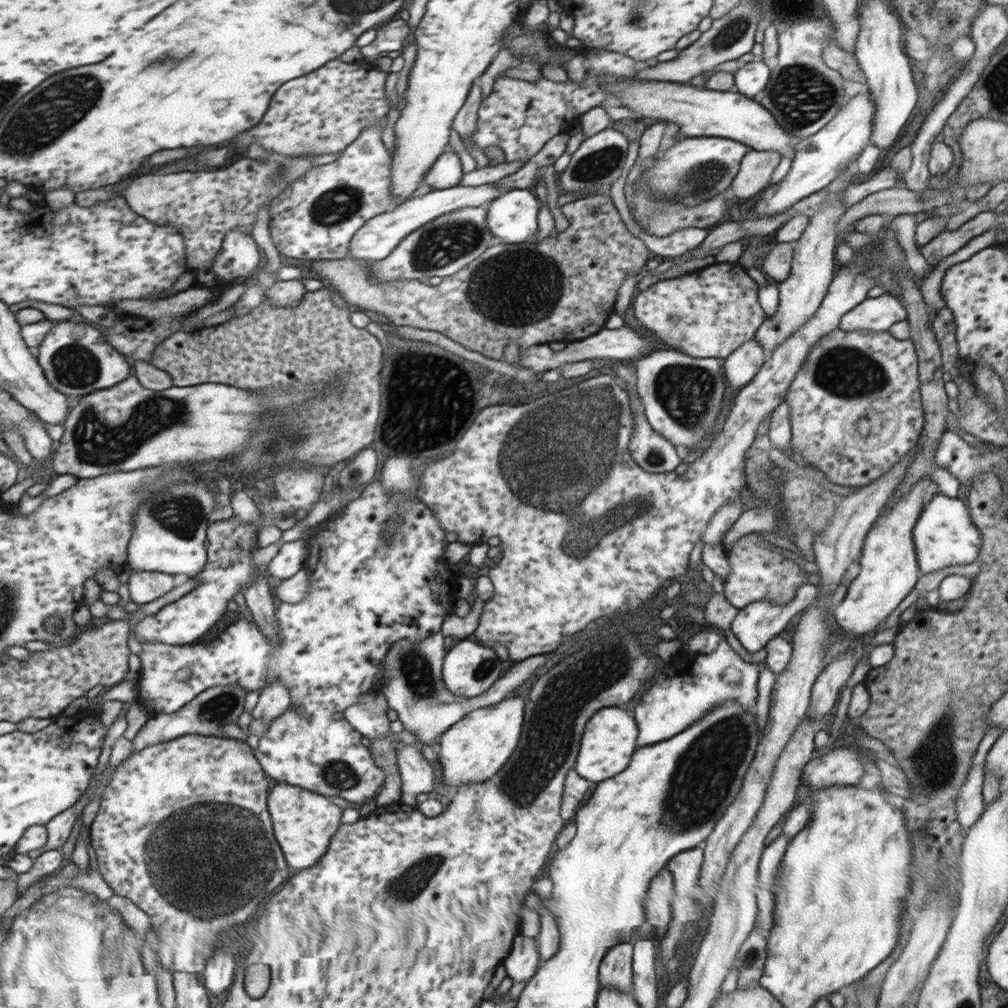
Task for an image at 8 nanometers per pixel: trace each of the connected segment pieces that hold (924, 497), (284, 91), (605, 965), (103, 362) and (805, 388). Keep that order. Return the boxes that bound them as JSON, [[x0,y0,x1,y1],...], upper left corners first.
[[833,475,938,637],[236,60,394,156],[599,943,633,993],[37,322,130,396],[786,328,925,486]]

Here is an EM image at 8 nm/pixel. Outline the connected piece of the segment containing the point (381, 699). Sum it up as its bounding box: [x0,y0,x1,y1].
[343,689,391,738]

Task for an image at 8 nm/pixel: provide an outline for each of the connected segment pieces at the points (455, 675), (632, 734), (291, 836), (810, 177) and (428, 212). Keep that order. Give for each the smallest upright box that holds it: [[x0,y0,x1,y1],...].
[[443,638,502,698],[575,708,638,783],[268,784,343,868],[754,92,875,217],[349,182,504,262]]

